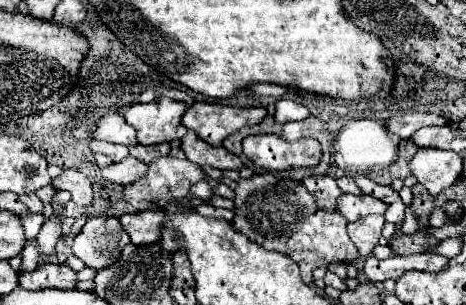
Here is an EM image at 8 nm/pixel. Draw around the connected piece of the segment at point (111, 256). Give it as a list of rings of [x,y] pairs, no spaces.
[[[95,217],[89,219],[81,233],[73,241],[73,255],[79,257],[85,267],[95,271],[111,267],[123,247],[129,243],[129,235],[121,227],[119,219],[115,217]]]

